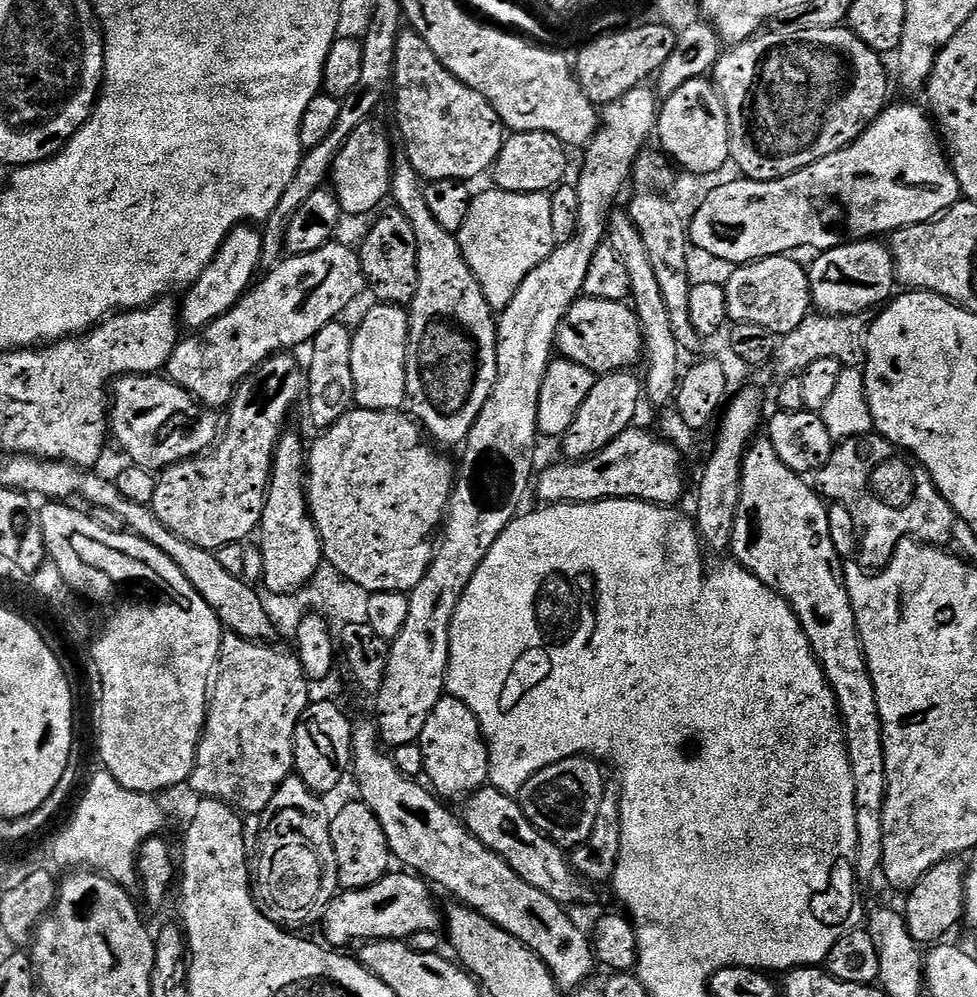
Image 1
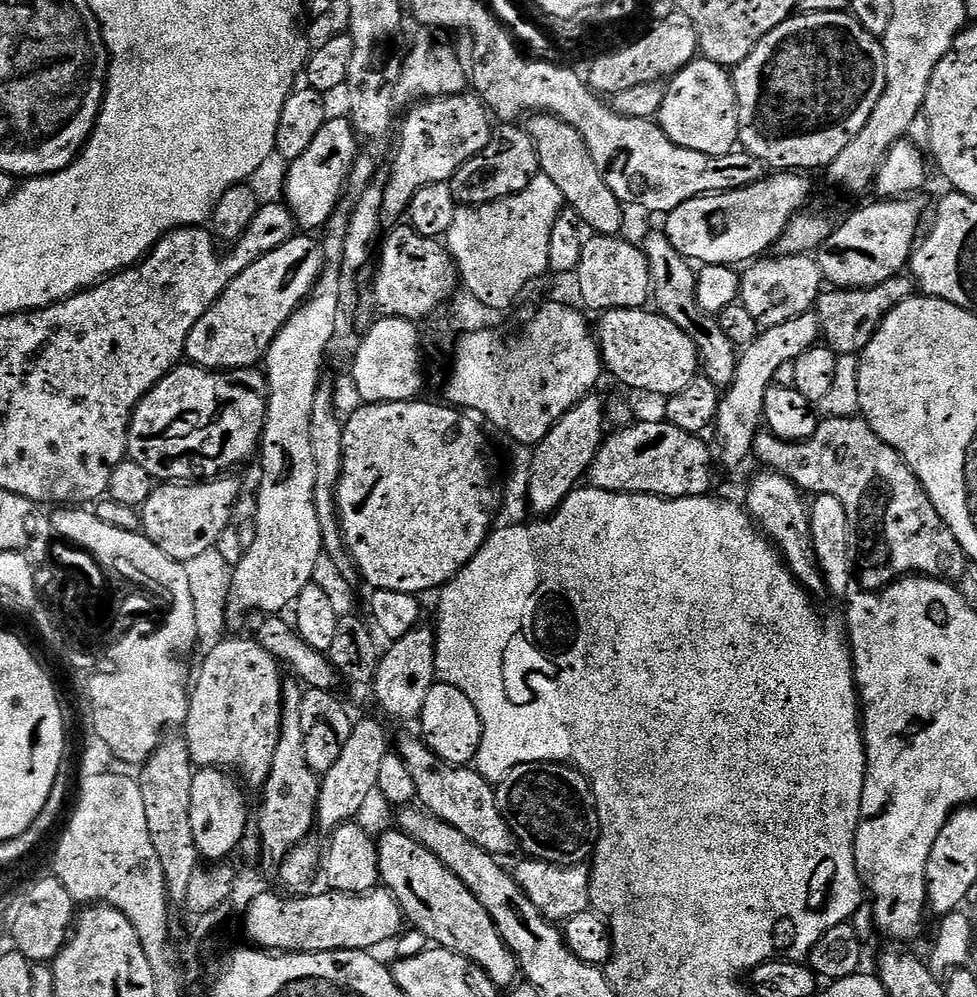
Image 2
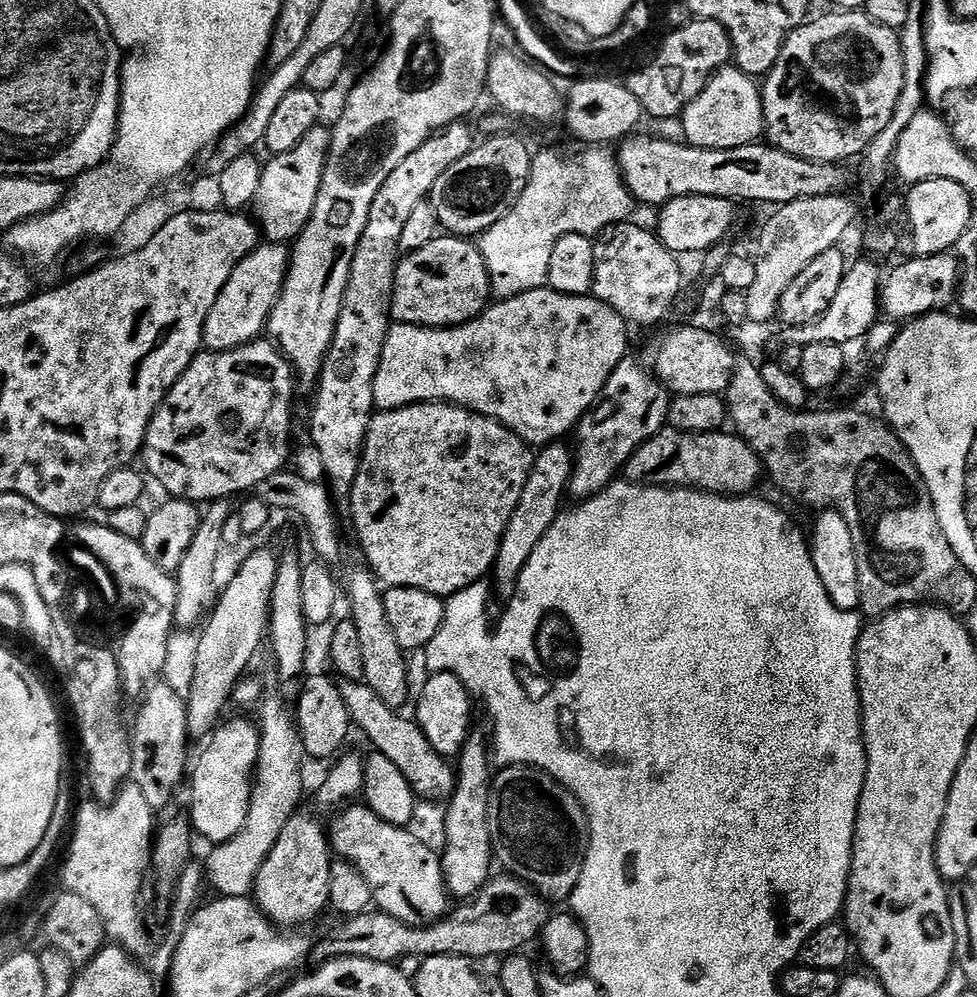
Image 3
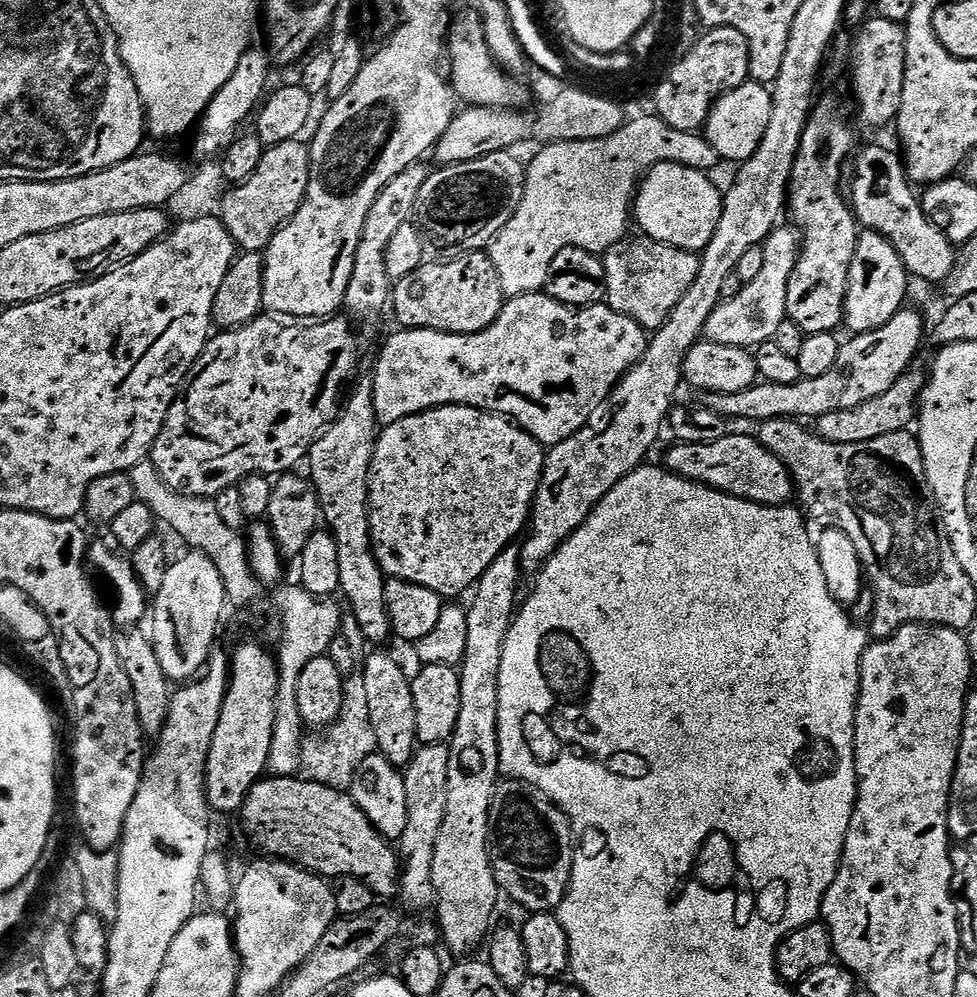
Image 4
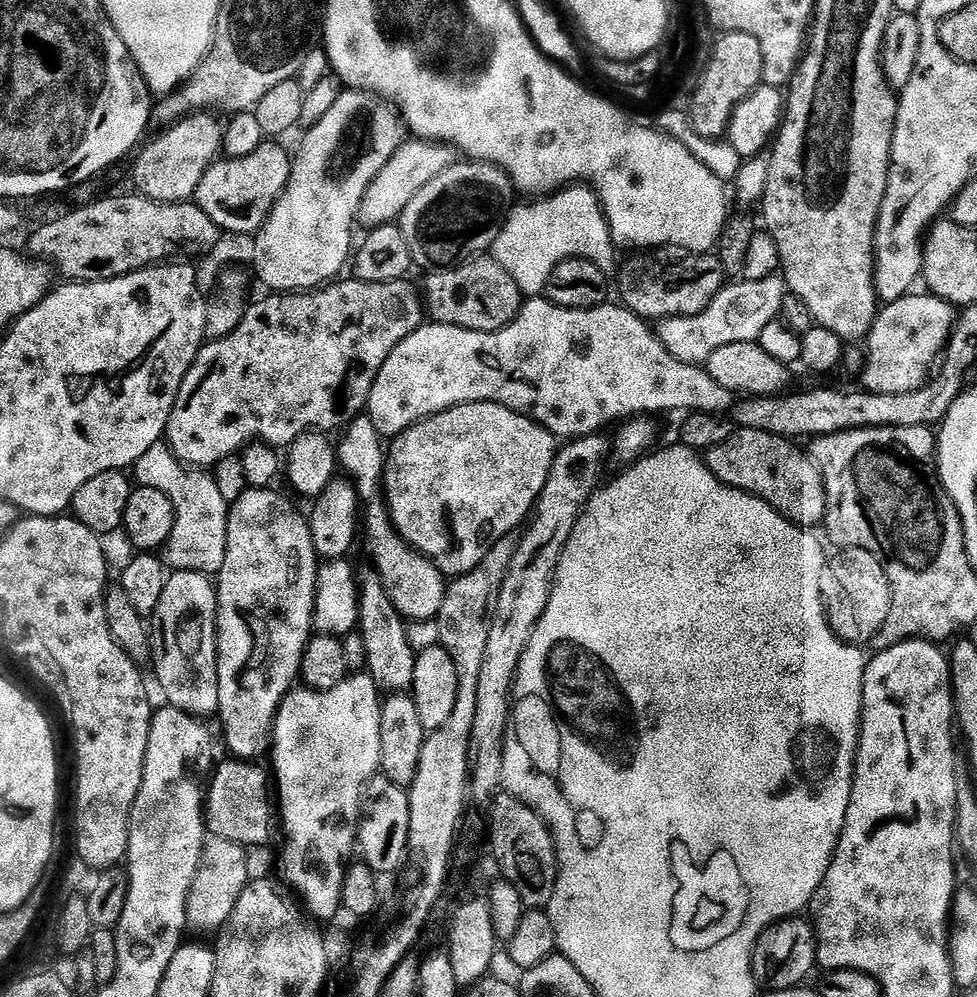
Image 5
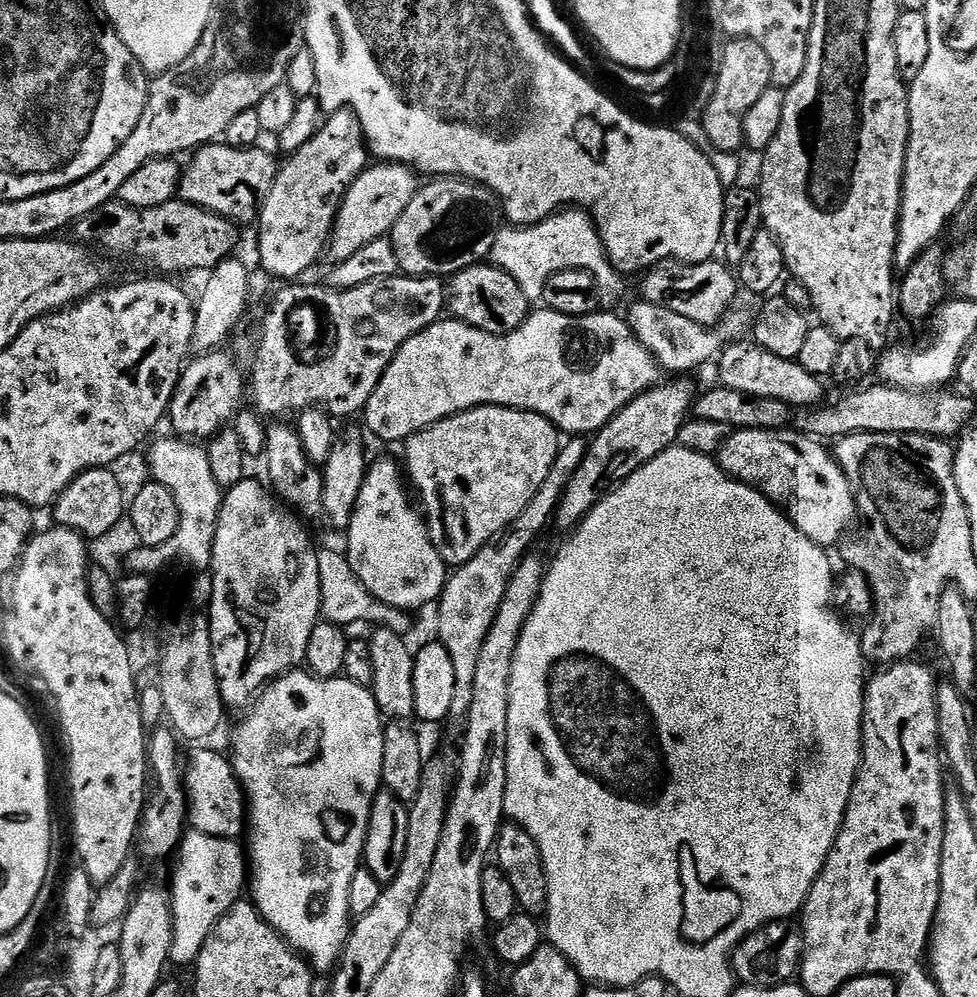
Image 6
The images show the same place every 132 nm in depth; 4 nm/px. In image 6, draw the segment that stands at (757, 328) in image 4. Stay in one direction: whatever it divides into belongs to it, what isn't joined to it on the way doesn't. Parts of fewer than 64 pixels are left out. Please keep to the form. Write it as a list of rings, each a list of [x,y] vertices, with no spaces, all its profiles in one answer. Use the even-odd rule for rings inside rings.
[[[641,299],[626,313],[626,319],[638,342],[656,359],[665,373],[692,374],[688,372],[702,367],[707,360],[715,361],[728,345],[743,341],[751,333],[753,313],[740,307],[729,308],[715,328],[707,328],[698,322],[690,322],[690,318],[682,318],[682,314],[674,314],[674,310],[666,310],[666,306],[654,306]]]

